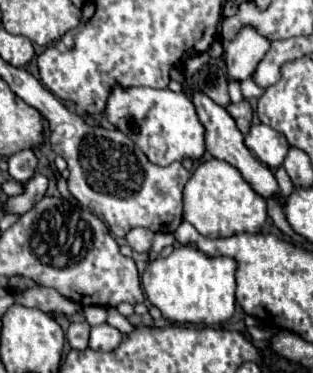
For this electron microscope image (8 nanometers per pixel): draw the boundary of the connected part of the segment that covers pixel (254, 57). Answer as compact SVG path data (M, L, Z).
M251 28L241 30L235 40L225 44L227 76L235 82L243 82L243 80L251 78L267 50L269 50L267 38L263 38L261 34L255 34L255 30L251 30Z

